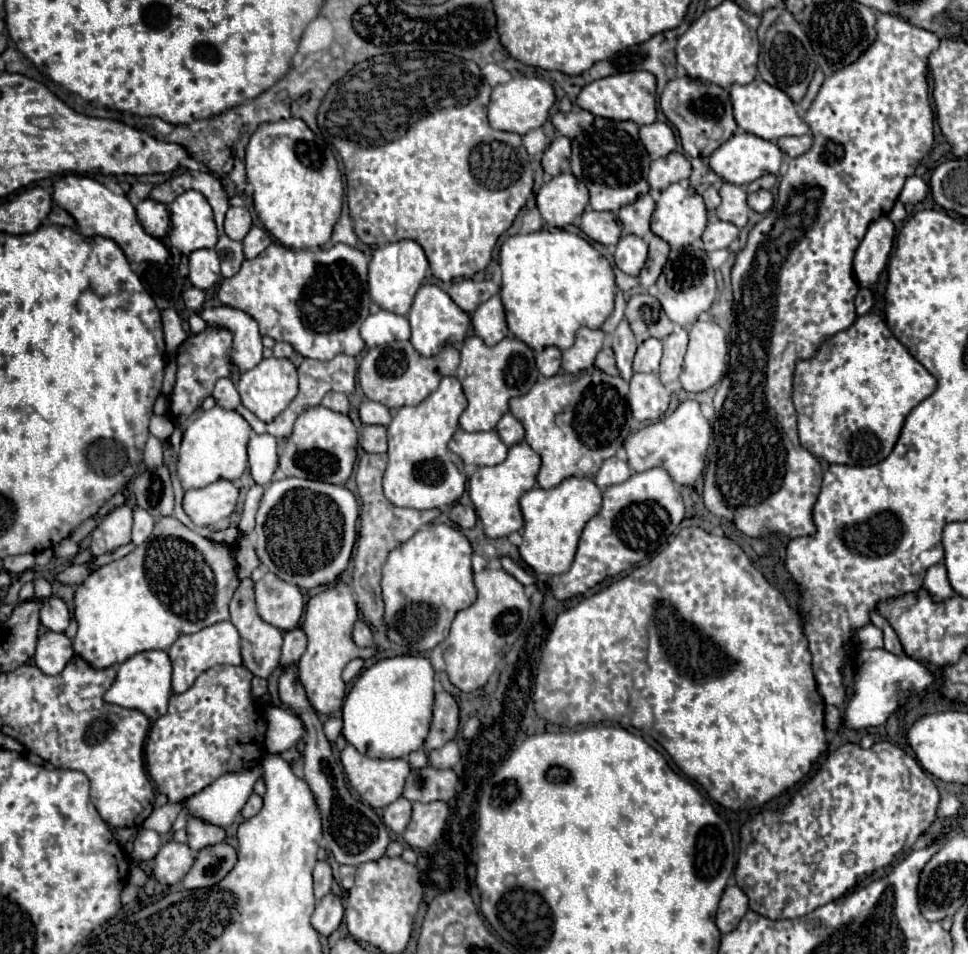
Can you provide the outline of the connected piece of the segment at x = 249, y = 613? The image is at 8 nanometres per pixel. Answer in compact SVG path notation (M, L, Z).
M250 578L240 580L238 590L234 592L234 598L230 602L230 620L240 632L242 638L242 658L244 666L260 678L268 678L280 664L280 648L282 648L282 632L268 622L264 622L254 606L254 582Z

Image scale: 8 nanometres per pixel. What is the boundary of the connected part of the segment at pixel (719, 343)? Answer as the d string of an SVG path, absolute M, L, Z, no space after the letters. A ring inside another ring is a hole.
M704 320L694 322L688 332L690 344L684 356L680 384L686 392L702 392L720 382L726 370L726 334L716 322Z

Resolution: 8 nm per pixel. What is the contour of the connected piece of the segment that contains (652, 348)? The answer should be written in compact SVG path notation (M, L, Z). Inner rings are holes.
M656 338L644 340L638 346L634 358L634 372L658 372L660 358L662 358L662 342Z

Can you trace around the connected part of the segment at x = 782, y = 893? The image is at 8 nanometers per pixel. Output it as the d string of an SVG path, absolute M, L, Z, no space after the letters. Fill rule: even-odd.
M878 742L864 750L844 744L830 752L818 772L782 810L764 810L740 826L740 852L734 870L736 886L748 896L750 910L770 918L804 916L856 888L860 876L892 864L936 820L940 794L920 764L902 748Z

